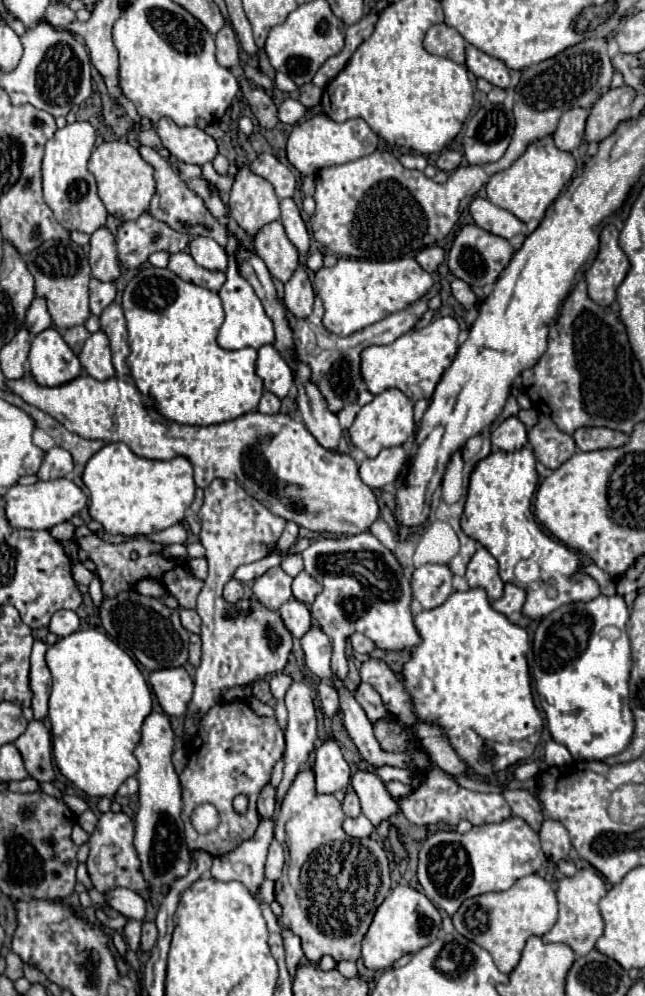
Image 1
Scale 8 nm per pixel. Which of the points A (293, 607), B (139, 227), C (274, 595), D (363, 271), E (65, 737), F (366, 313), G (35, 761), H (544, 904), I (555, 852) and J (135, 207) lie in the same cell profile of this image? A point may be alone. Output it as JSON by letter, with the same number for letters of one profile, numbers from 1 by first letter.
{"A":1,"B":2,"C":3,"D":4,"E":5,"F":4,"G":6,"H":7,"I":8,"J":9}

